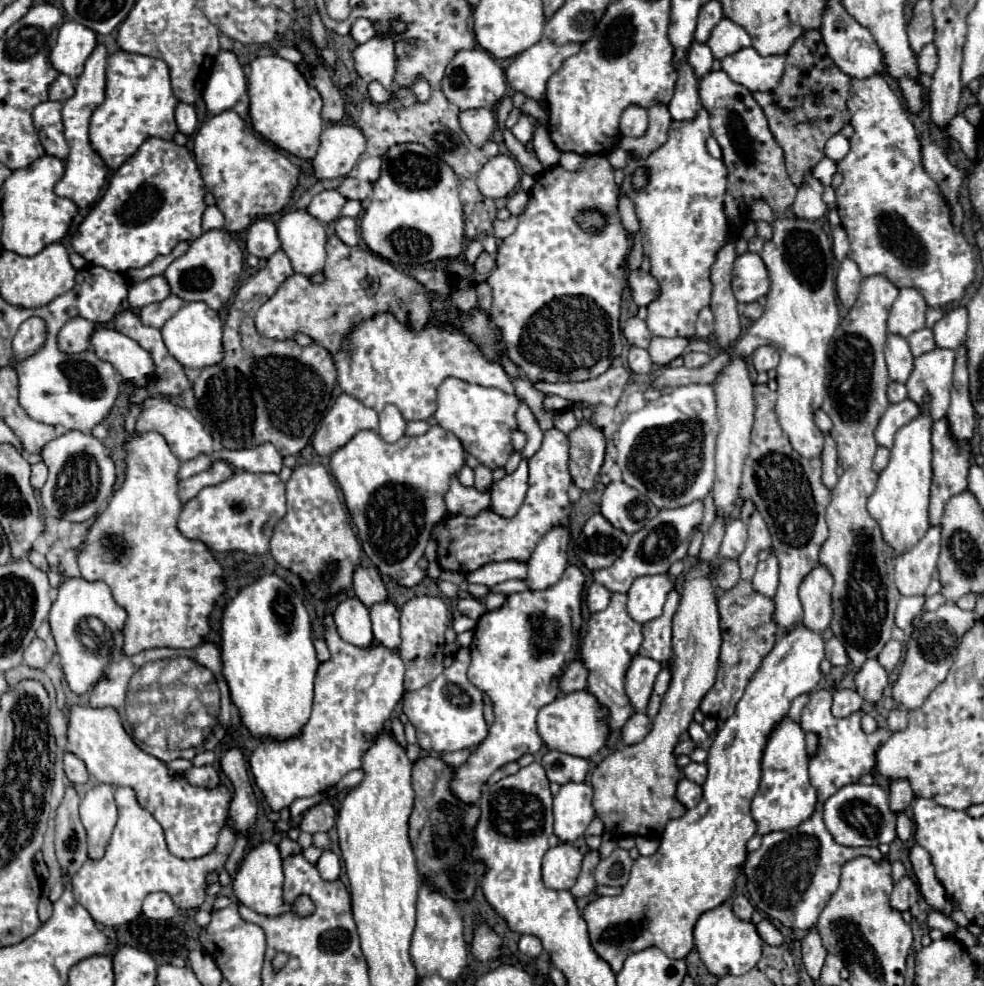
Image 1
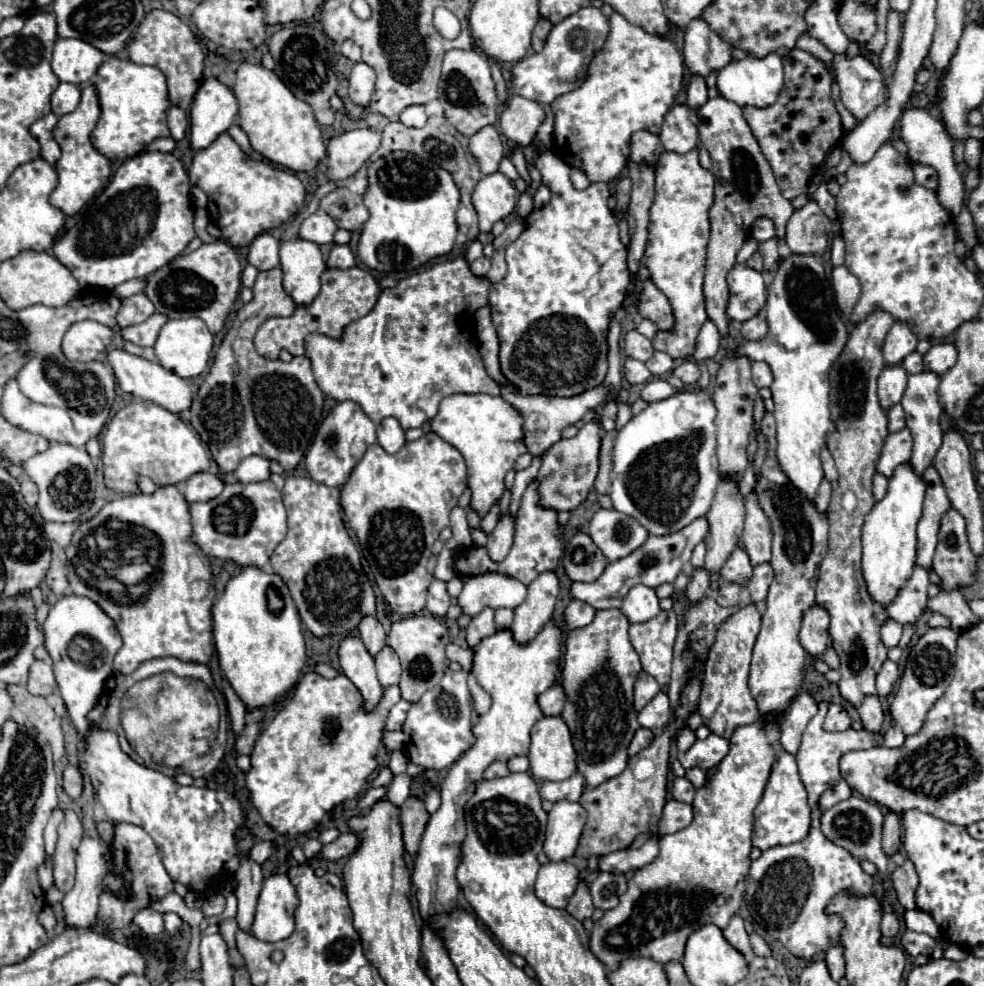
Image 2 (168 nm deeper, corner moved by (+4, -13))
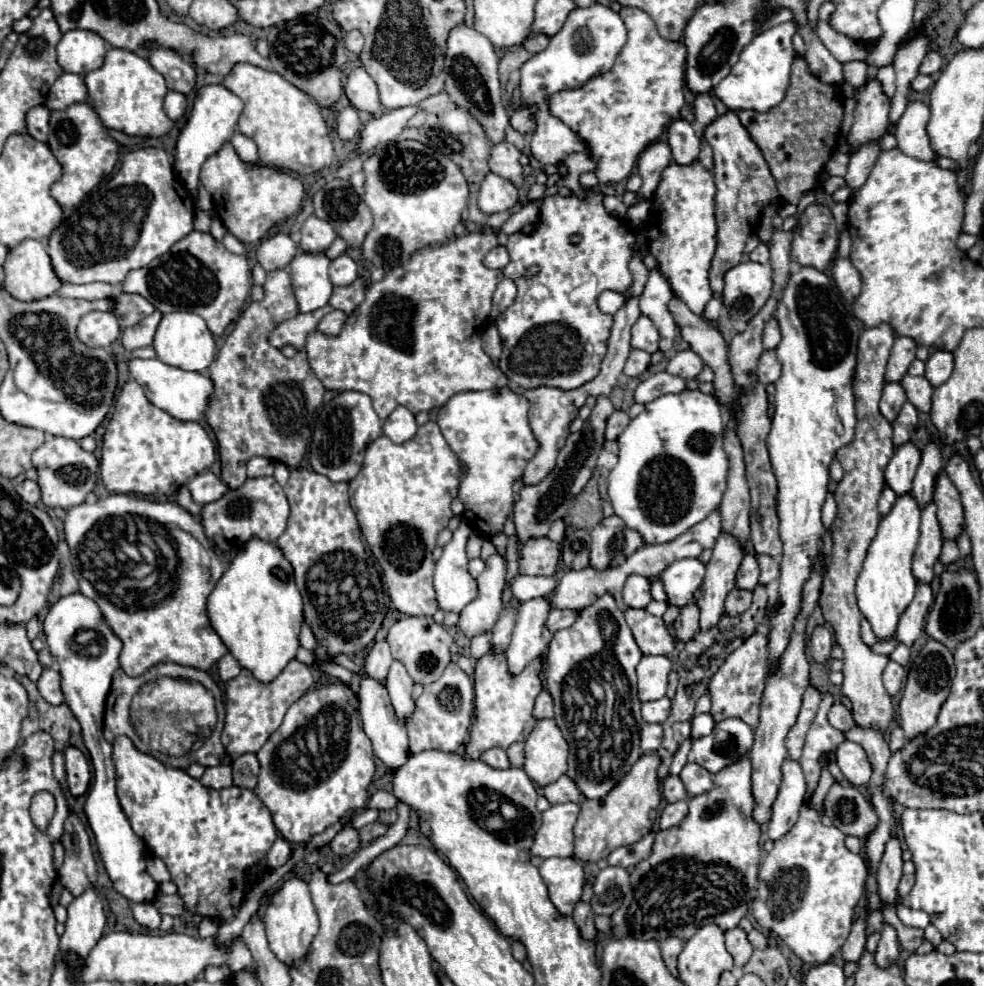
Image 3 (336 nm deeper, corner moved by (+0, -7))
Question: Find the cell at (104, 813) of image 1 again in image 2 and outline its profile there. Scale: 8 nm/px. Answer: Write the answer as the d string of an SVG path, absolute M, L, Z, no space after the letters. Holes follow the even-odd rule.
M83 838L77 852L77 878L73 890L69 890L63 898L63 920L67 928L85 928L93 930L99 912L99 896L103 892L103 876L105 876L105 844L99 838Z

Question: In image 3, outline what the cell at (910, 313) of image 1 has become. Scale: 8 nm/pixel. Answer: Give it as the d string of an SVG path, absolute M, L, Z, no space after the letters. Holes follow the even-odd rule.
M897 336L895 344L891 348L891 358L887 362L887 372L885 372L885 380L893 382L893 380L901 380L909 368L909 364L915 360L915 352L917 352L917 344L913 338L909 336Z

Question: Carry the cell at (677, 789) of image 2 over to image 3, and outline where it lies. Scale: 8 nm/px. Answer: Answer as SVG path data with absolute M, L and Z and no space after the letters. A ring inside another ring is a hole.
M667 776L663 782L663 796L667 802L677 802L677 800L687 800L687 788L681 782L679 776Z

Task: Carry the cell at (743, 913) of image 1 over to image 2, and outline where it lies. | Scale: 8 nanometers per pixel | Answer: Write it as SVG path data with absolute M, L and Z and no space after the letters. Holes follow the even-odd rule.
M733 916L729 926L723 930L723 936L725 940L737 950L741 952L745 958L751 956L751 946L749 946L749 936L745 932L745 926L743 926L743 920L739 916Z

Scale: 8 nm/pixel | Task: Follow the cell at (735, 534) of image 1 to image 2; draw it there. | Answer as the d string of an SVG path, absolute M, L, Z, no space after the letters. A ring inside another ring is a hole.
M735 548L735 552L729 556L721 570L721 578L725 582L735 582L739 586L747 586L749 578L753 574L753 566L749 564L749 556L743 548Z

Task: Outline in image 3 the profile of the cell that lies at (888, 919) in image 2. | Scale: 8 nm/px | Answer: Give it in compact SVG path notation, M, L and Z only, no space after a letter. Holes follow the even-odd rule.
M885 924L885 926L883 926L883 932L881 932L881 940L879 940L877 952L875 952L875 962L877 962L881 968L887 968L889 964L897 962L897 956L899 956L897 930L895 930L891 924Z

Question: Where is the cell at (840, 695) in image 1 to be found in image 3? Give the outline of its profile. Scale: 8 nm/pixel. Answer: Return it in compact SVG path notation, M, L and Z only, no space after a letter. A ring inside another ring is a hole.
M835 702L831 706L829 722L831 722L831 726L835 726L837 730L843 730L843 732L847 732L847 730L851 730L855 726L855 720L853 720L851 712L841 702Z

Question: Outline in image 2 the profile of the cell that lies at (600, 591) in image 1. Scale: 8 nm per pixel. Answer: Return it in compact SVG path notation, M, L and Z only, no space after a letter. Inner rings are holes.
M571 600L569 606L563 612L563 620L565 620L565 626L569 630L583 628L589 622L593 622L593 618L595 618L595 610L589 604L581 602L581 600Z

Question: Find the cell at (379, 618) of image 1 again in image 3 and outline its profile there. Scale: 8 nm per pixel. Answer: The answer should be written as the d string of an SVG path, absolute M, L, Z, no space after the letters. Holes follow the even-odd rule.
M393 660L389 674L387 674L387 692L391 696L393 708L401 720L407 720L413 712L415 702L411 700L411 690L413 690L413 680L405 672L405 666L399 660Z

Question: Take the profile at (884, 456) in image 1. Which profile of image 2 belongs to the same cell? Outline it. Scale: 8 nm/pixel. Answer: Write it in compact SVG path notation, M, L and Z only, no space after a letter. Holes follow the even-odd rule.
M877 472L873 476L873 496L875 496L875 500L881 500L885 494L887 494L887 478Z

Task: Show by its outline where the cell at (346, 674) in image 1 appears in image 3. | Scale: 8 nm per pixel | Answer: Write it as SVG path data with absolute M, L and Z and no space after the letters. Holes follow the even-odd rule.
M343 682L321 684L313 690L307 690L285 714L283 724L269 736L265 746L257 752L261 762L259 782L255 786L255 794L271 812L275 828L287 842L303 844L313 834L323 832L329 824L337 822L347 810L361 810L367 804L367 788L375 774L375 754L371 740L361 728L359 712L357 712L357 696ZM287 742L289 748L279 748Z

